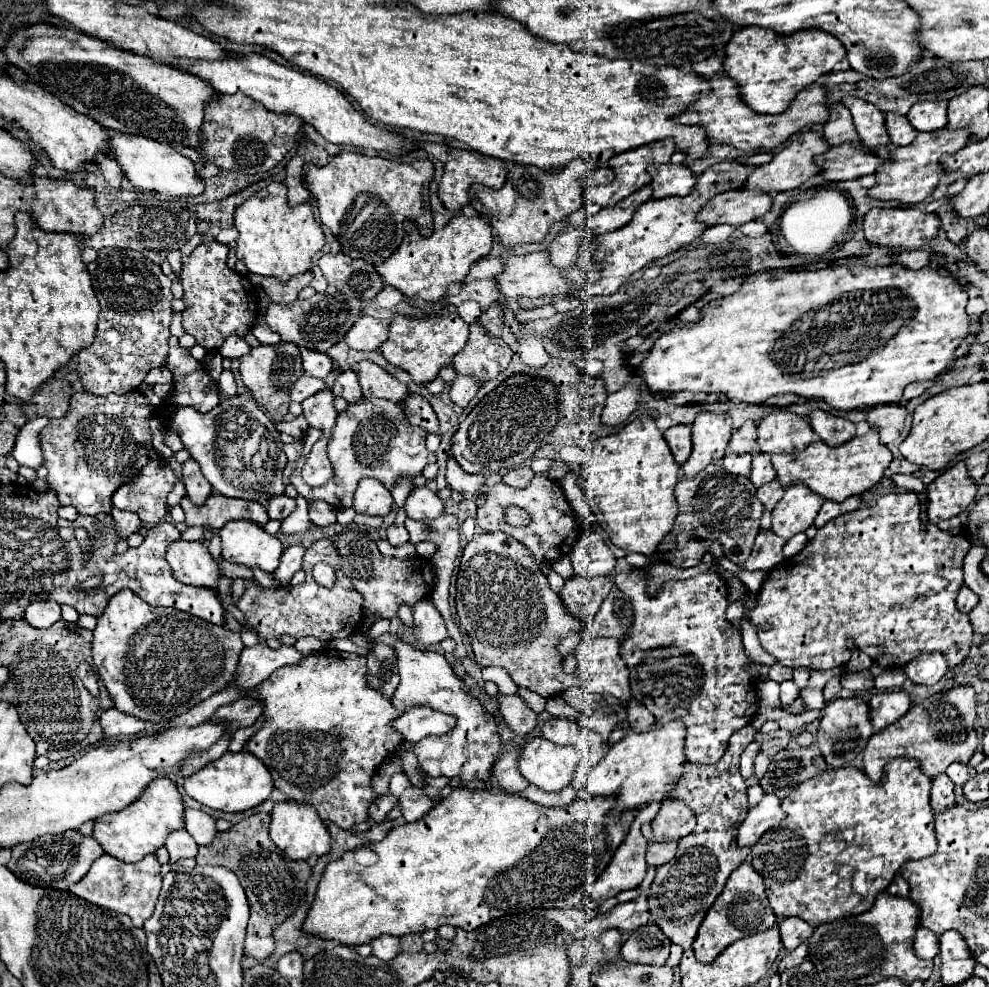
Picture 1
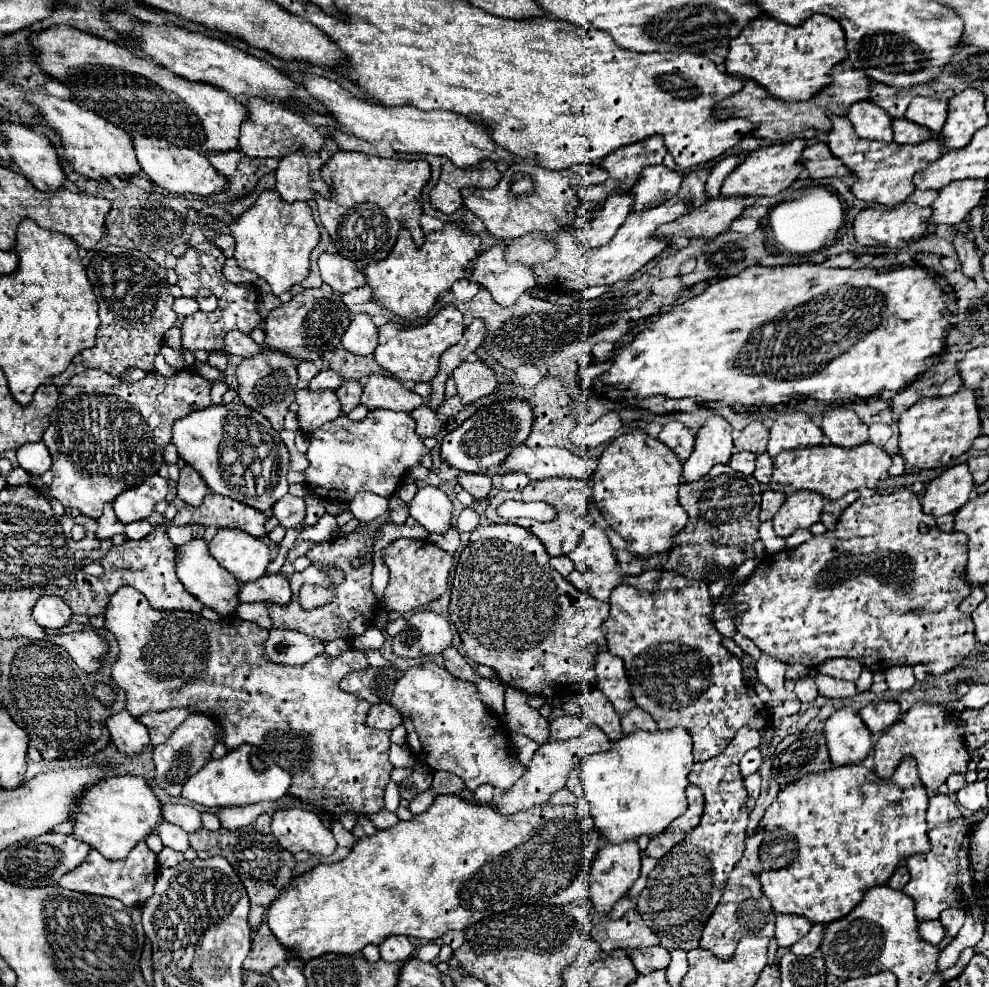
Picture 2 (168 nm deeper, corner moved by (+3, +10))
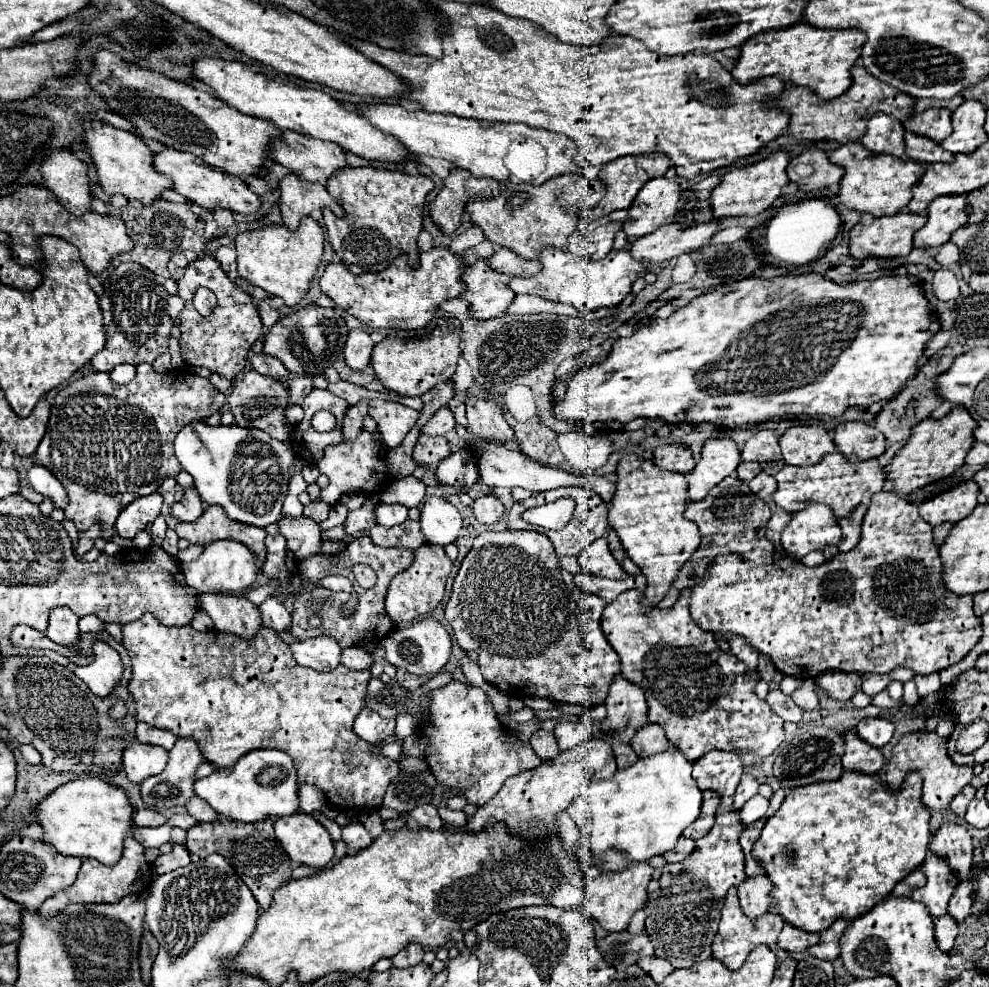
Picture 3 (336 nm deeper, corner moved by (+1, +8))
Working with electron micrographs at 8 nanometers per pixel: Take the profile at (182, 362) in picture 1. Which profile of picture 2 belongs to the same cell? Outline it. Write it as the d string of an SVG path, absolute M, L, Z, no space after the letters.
M86 369L74 375L68 385L60 389L58 405L50 415L50 425L42 435L44 445L52 455L52 475L50 495L58 499L64 507L78 509L86 517L100 517L106 503L112 503L122 491L142 485L148 477L156 475L164 463L164 449L170 443L170 429L176 419L206 409L210 405L212 381L200 377L194 369L182 369L170 377L158 373L146 373L142 381L124 383L104 371Z

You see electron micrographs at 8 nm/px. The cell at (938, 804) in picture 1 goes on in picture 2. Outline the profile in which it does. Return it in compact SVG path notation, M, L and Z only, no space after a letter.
M938 793L930 797L930 807L928 807L928 827L930 829L940 827L944 823L954 823L960 817L962 817L960 809L948 795Z

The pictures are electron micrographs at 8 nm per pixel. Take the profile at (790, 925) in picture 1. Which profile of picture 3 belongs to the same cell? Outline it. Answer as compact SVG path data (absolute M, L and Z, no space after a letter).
M788 923L784 925L782 933L778 935L778 947L790 953L798 953L808 949L810 945L818 943L818 933L808 933L808 931L800 931L798 927L790 927Z

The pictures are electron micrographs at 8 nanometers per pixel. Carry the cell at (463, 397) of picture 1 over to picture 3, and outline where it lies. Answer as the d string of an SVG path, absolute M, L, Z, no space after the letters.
M444 407L422 429L430 435L450 435L454 431L454 427L456 427L454 413L450 411L450 407Z

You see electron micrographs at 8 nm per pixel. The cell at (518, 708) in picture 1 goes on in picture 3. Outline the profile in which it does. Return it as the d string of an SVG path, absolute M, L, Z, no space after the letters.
M538 729L536 733L532 733L530 737L530 745L532 749L536 751L536 755L540 759L552 759L560 753L558 745L556 745L556 737L552 731L544 731L544 729Z

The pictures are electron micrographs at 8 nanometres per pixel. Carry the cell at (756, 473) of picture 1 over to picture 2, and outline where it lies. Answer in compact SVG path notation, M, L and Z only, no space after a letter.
M762 453L758 459L756 459L756 471L752 473L756 481L760 483L770 483L770 477L772 477L772 459L768 457L768 453Z

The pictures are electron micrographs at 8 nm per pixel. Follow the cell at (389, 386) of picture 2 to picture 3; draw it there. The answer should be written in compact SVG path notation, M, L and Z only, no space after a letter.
M384 391L388 395L386 401L374 399L370 401L370 417L378 423L378 429L382 433L382 439L388 447L398 447L410 427L418 421L420 411L414 411L406 405L398 403L398 395L392 391Z

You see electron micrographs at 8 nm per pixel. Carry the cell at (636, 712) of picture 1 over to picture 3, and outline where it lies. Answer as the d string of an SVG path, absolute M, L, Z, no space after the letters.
M646 723L646 727L640 727L634 733L634 739L630 741L630 745L640 757L648 757L648 755L666 751L670 747L670 741L666 739L662 727L658 727L656 723Z

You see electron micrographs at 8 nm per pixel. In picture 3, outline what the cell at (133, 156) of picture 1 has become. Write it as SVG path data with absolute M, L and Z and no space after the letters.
M162 149L158 153L154 153L154 169L166 177L172 179L172 189L178 191L180 195L184 195L186 199L190 199L192 203L202 205L204 209L214 209L214 207L224 207L236 213L254 213L260 207L260 199L256 193L252 193L244 181L240 181L238 177L226 173L226 171L218 171L206 163L202 163L198 157L190 155L190 153L182 153L176 149Z

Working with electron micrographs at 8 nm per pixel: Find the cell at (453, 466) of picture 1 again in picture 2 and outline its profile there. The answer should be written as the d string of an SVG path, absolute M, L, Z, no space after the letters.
M460 473L458 475L458 483L476 499L476 501L482 501L482 499L488 499L490 497L490 491L492 491L492 479L484 473Z

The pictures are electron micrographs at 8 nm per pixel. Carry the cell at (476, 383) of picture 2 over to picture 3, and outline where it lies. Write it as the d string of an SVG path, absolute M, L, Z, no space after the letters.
M466 399L468 431L486 441L512 441L514 431L504 421L502 409L492 399Z

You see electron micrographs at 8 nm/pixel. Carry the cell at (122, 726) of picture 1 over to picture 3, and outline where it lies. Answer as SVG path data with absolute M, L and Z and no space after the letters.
M136 739L126 743L122 765L134 783L142 783L150 775L162 773L168 761L168 751L162 747L150 747L150 743L138 743Z

